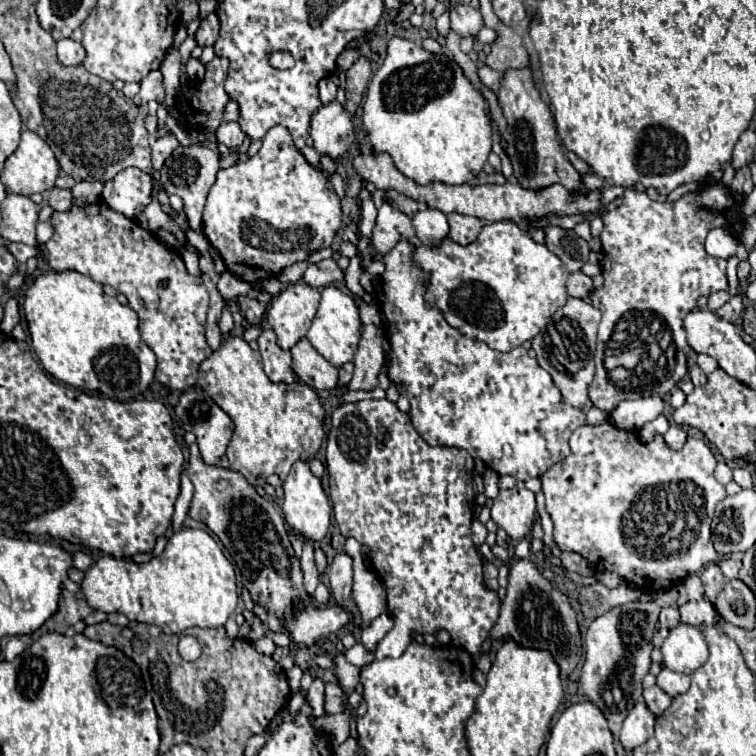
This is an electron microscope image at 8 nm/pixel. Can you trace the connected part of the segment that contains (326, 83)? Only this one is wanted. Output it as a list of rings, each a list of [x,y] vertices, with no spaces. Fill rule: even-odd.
[[[323,78],[319,82],[319,98],[323,104],[331,104],[337,94],[337,84],[331,78]]]

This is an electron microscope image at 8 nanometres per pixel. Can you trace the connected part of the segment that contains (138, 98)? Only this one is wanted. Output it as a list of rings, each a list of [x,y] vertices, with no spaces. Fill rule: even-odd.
[[[153,70],[151,74],[147,74],[141,80],[139,94],[133,96],[133,102],[137,106],[147,104],[149,100],[157,100],[157,102],[163,102],[165,100],[165,90],[163,90],[163,82],[161,82],[161,72],[159,70]]]

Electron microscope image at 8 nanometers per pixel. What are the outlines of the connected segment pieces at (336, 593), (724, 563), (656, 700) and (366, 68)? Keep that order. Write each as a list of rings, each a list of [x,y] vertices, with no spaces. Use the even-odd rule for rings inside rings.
[[[339,554],[335,556],[329,570],[329,590],[335,604],[343,606],[343,602],[351,596],[351,584],[353,584],[351,558],[347,554]]]
[[[721,558],[717,564],[719,564],[721,572],[723,572],[727,578],[737,578],[737,572],[739,572],[739,568],[741,568],[741,562],[739,562],[739,560],[735,560],[735,558]]]
[[[651,686],[651,688],[645,688],[643,690],[643,698],[645,698],[645,704],[649,706],[649,710],[659,716],[663,714],[669,706],[671,706],[671,696],[667,692],[663,692],[659,686]]]
[[[359,58],[349,70],[347,70],[347,88],[345,88],[345,94],[347,94],[347,102],[345,102],[345,110],[349,114],[355,114],[359,104],[361,104],[361,98],[363,98],[363,92],[367,88],[367,82],[371,80],[371,64],[367,58]]]

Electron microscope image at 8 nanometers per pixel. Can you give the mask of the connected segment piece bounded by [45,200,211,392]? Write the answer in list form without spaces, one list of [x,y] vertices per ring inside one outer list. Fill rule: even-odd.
[[[103,202],[85,208],[71,206],[69,212],[51,216],[55,232],[45,244],[45,258],[51,270],[75,270],[97,284],[111,284],[125,294],[129,306],[139,316],[143,342],[157,356],[155,380],[171,390],[191,390],[197,384],[199,364],[211,354],[205,342],[205,316],[209,294],[199,276],[191,276],[177,252],[163,248],[157,238],[137,226],[135,220],[107,210]]]

